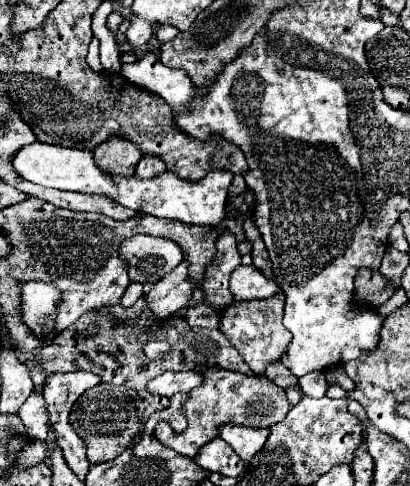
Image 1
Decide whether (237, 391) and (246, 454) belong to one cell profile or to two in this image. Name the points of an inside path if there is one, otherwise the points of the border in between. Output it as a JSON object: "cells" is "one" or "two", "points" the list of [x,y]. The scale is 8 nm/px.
{"cells":"two","points":[[218,436],[217,429],[223,423],[228,422],[233,422],[239,425],[243,425],[243,427],[252,427],[255,429],[270,428]]}

